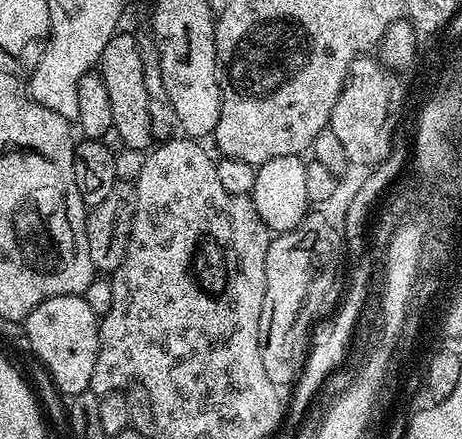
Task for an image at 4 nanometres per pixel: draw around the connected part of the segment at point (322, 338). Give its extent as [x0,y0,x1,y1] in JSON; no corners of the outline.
[287,258,373,420]

